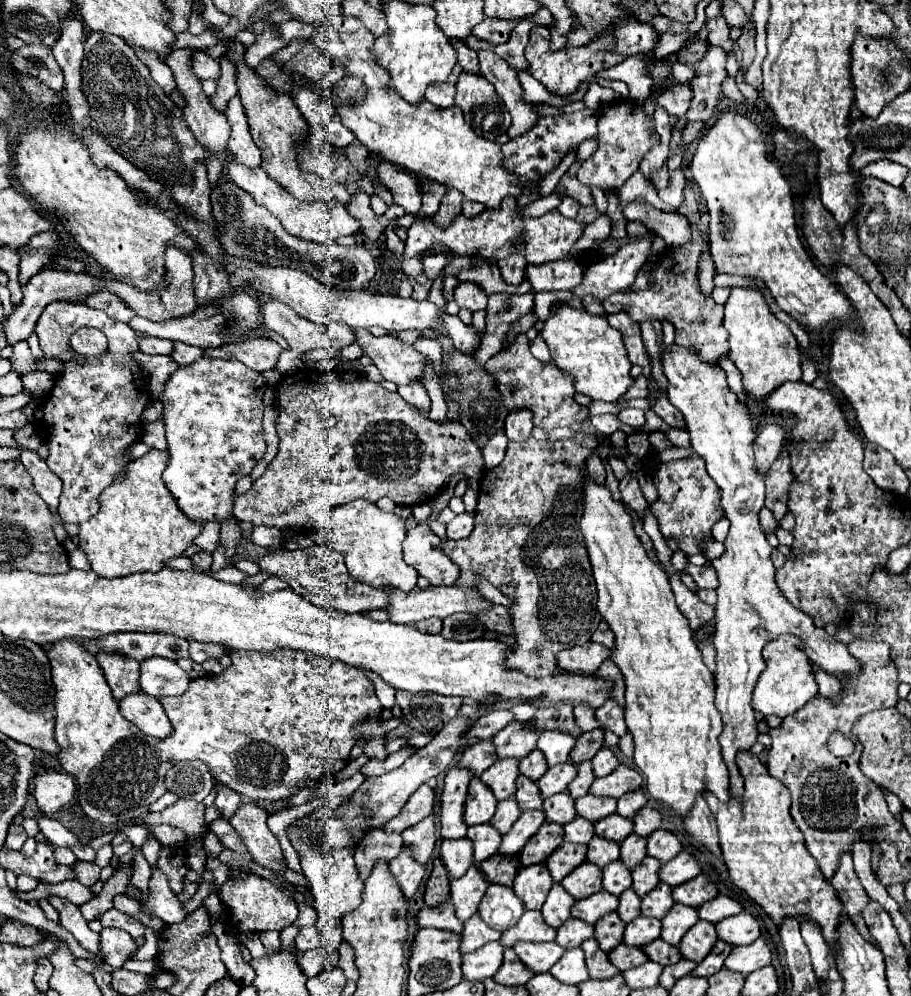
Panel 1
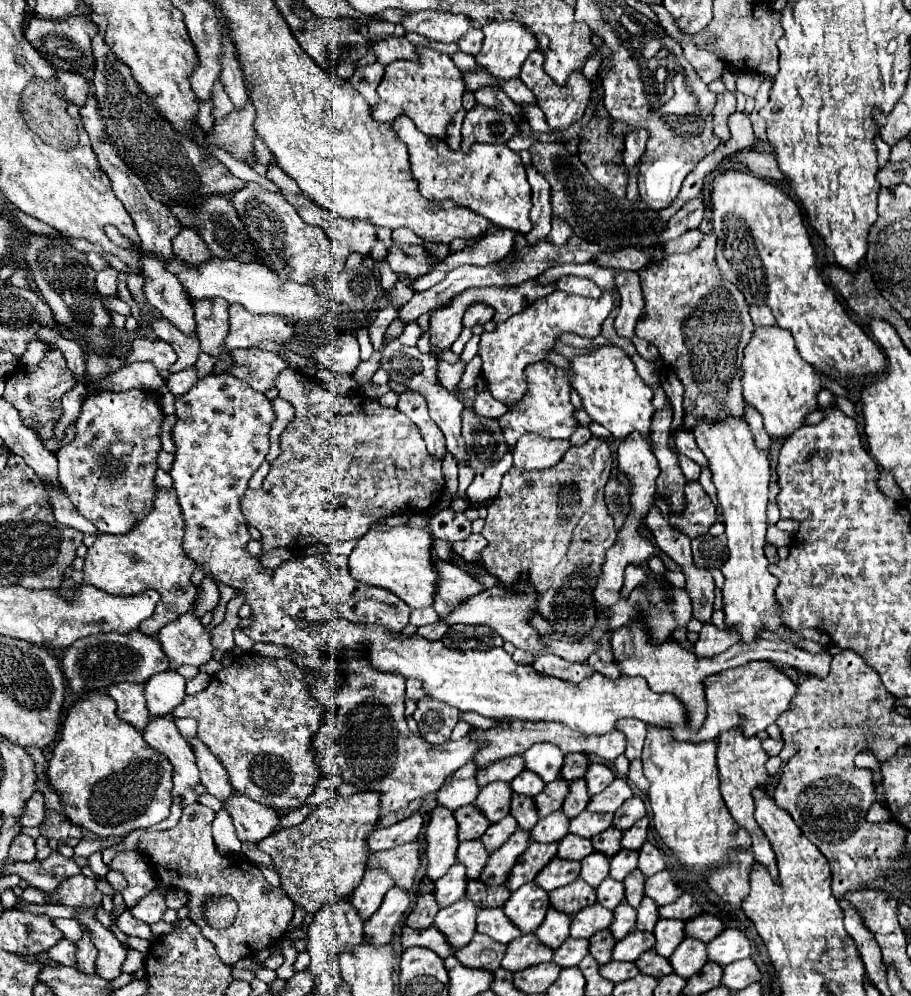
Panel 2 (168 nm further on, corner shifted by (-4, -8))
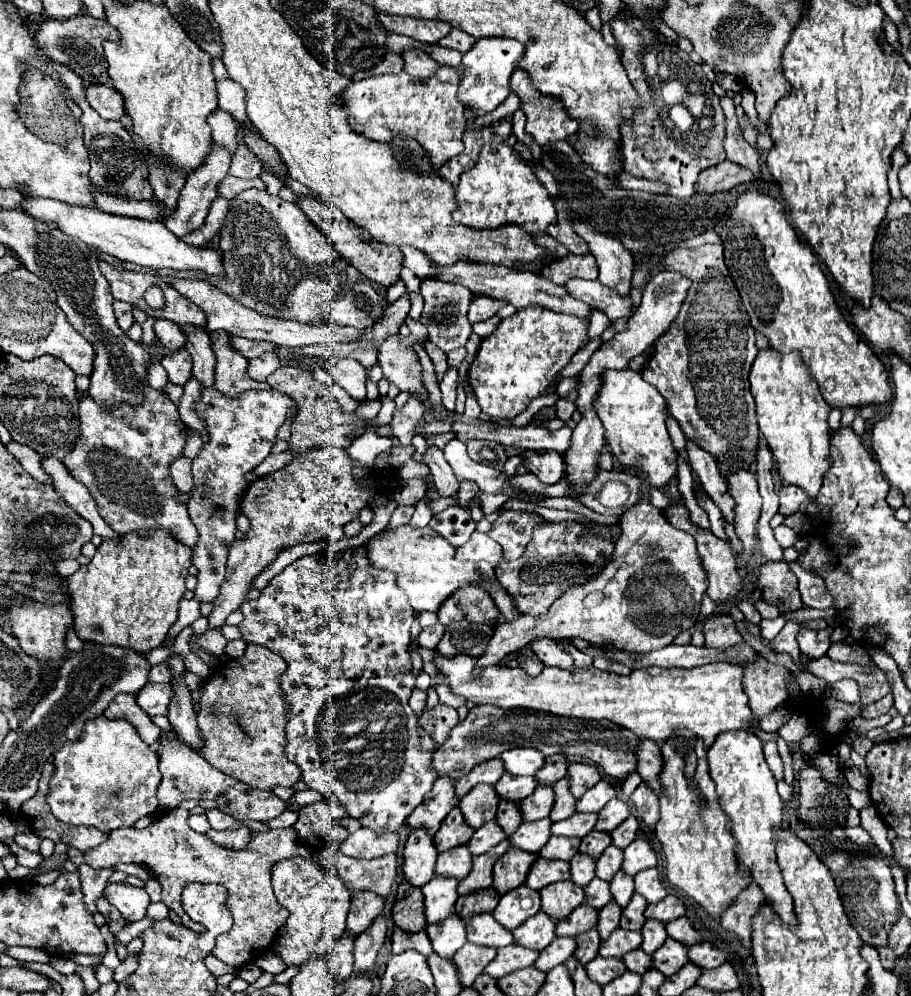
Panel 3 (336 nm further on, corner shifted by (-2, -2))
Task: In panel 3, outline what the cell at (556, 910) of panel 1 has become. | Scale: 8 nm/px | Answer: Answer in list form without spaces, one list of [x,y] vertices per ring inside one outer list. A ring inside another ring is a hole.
[[[538,912],[532,918],[528,918],[524,924],[520,924],[512,934],[516,944],[540,952],[556,938],[554,928],[556,928],[556,922],[548,914]]]

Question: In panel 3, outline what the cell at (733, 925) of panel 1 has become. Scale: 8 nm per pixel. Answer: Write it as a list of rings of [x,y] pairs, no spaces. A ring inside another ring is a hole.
[[[700,942],[688,948],[688,960],[704,970],[710,970],[710,968],[718,968],[720,964],[724,964],[726,954],[714,948],[710,942]]]

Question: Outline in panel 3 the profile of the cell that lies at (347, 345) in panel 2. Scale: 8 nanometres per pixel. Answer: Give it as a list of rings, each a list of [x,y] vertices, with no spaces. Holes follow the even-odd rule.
[[[344,358],[338,360],[338,364],[328,368],[332,380],[342,386],[356,402],[364,402],[366,400],[366,370],[362,366],[358,366],[358,362]]]

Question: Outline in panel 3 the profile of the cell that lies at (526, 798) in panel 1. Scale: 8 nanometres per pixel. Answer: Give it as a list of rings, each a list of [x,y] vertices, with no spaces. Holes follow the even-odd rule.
[[[502,800],[498,806],[498,814],[496,814],[496,824],[504,830],[506,836],[512,836],[514,830],[520,826],[522,816],[518,812],[518,804],[516,802],[508,802]]]

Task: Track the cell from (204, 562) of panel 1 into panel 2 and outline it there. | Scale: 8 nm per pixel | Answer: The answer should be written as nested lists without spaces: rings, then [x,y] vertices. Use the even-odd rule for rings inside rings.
[[[198,586],[198,594],[190,610],[176,618],[172,624],[160,628],[158,632],[158,640],[164,648],[164,654],[170,660],[170,670],[176,670],[180,664],[204,666],[212,658],[212,628],[204,626],[200,616],[196,614],[200,596],[202,588]]]

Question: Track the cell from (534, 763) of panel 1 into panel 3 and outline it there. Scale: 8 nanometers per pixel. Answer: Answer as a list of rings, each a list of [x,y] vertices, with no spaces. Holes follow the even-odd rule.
[[[504,774],[498,784],[494,786],[498,796],[502,800],[510,800],[510,802],[520,802],[522,798],[530,796],[536,788],[536,780],[530,776],[512,776],[512,774]]]

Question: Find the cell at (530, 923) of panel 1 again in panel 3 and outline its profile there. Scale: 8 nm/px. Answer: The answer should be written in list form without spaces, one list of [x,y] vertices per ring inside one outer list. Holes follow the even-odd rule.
[[[510,944],[510,946],[504,946],[502,950],[498,950],[496,958],[484,968],[484,972],[498,980],[510,972],[532,966],[536,962],[536,958],[538,958],[538,952],[518,946],[518,944]]]

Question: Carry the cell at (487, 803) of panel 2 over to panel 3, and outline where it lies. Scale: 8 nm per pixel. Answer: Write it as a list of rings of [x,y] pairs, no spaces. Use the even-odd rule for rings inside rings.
[[[478,784],[470,790],[470,794],[466,794],[458,808],[464,814],[464,820],[472,826],[472,828],[480,828],[482,824],[490,822],[496,818],[496,810],[498,810],[498,794],[494,790],[494,786],[490,784]]]

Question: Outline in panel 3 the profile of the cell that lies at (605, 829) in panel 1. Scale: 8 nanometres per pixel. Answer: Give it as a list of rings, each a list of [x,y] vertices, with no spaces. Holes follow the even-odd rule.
[[[592,830],[586,838],[582,838],[582,842],[580,842],[580,852],[582,852],[582,854],[588,854],[588,856],[592,856],[592,858],[598,858],[608,846],[610,846],[610,836],[608,836],[606,832]]]

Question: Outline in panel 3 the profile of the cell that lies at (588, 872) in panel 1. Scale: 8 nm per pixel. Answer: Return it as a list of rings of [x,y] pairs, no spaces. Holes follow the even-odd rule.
[[[570,880],[554,882],[546,888],[542,888],[540,896],[542,896],[542,910],[556,922],[566,918],[586,898],[584,890]]]

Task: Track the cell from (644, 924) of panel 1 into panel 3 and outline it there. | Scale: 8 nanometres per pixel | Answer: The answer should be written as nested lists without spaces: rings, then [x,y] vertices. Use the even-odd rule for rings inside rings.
[[[614,930],[614,934],[610,934],[610,938],[606,942],[600,944],[598,954],[604,958],[622,958],[626,952],[640,948],[642,944],[642,936],[640,932],[630,932],[630,930]]]

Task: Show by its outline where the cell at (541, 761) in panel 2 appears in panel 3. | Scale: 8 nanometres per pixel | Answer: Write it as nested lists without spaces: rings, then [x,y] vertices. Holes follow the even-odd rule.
[[[534,748],[506,750],[506,754],[500,754],[500,760],[504,764],[504,772],[510,772],[512,776],[534,776],[544,766],[542,752]]]

